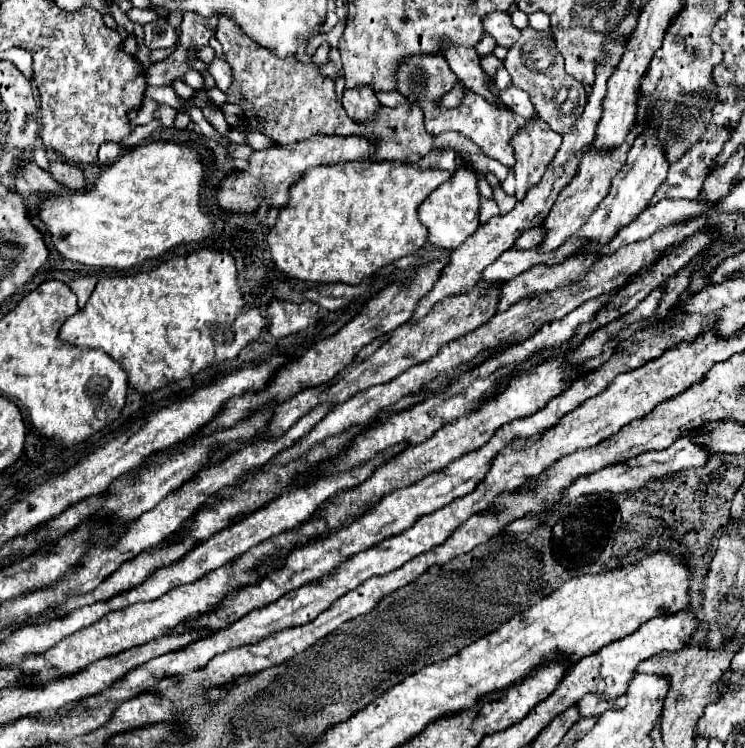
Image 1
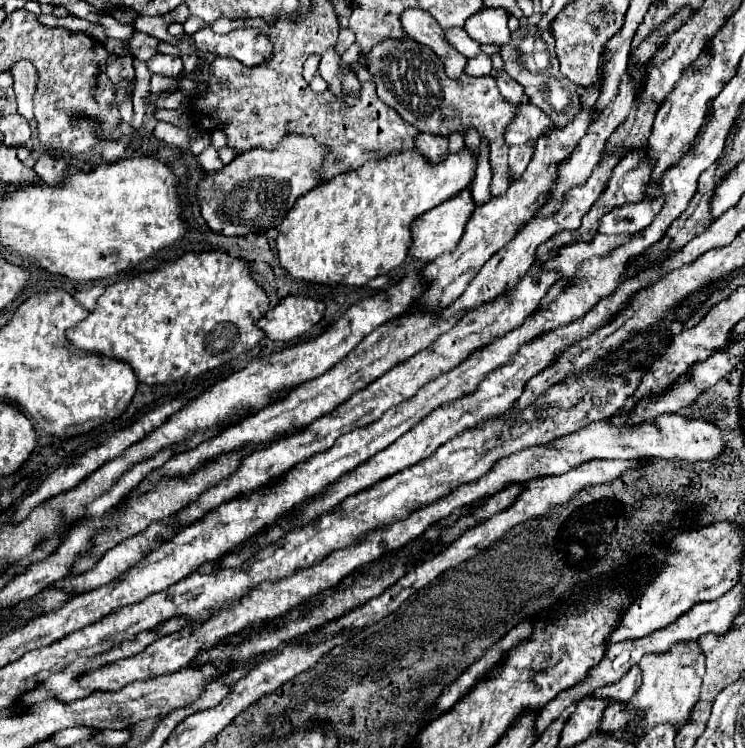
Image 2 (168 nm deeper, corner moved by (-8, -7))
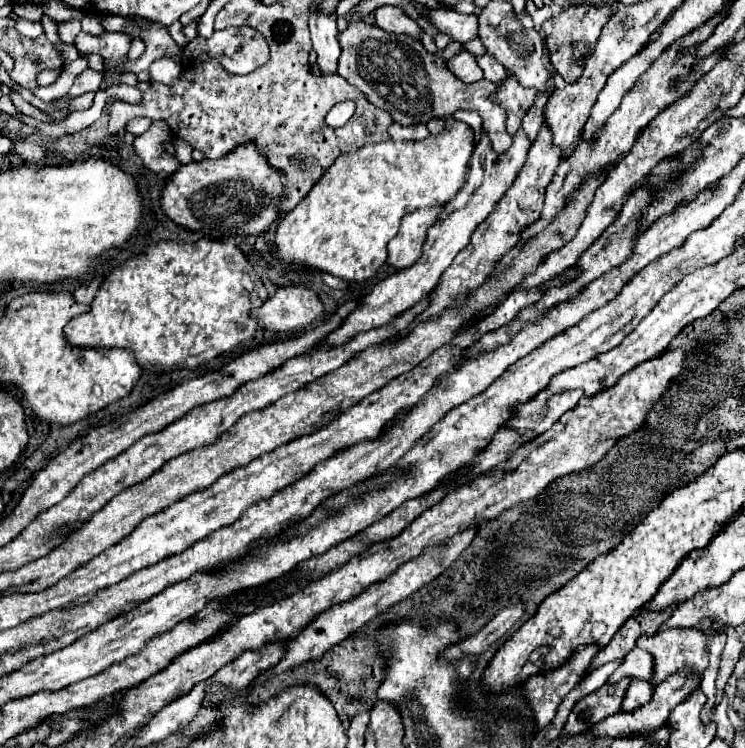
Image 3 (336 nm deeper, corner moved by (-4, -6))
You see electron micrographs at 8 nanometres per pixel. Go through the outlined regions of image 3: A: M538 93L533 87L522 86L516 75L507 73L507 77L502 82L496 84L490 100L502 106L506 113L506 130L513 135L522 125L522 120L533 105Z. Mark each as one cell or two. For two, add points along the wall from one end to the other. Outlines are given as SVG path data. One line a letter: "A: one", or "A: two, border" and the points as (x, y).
A: one

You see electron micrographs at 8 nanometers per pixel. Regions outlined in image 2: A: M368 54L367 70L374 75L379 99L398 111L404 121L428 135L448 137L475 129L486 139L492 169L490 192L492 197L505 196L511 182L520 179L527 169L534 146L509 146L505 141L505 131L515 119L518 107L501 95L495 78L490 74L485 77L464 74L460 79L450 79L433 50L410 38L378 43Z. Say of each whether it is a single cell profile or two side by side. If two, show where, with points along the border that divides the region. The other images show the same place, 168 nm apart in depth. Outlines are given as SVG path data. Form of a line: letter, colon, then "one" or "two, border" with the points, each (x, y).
A: two, border (510, 146), (507, 151), (507, 163), (512, 181)

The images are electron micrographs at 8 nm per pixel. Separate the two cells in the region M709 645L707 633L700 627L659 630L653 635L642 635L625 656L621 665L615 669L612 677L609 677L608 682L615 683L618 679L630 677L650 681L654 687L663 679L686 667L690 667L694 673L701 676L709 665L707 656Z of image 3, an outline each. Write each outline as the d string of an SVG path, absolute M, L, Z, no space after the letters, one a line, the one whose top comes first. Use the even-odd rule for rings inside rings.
M700 627L659 630L653 635L642 635L636 641L636 645L653 655L655 666L654 677L651 681L653 687L677 671L686 669L686 667L690 667L694 673L701 676L709 665L707 655L710 641L707 633L703 632Z
M635 645L629 651L629 654L625 656L621 665L615 669L612 677L609 677L608 682L615 683L618 682L618 679L625 677L651 682L654 677L654 671L653 655Z

